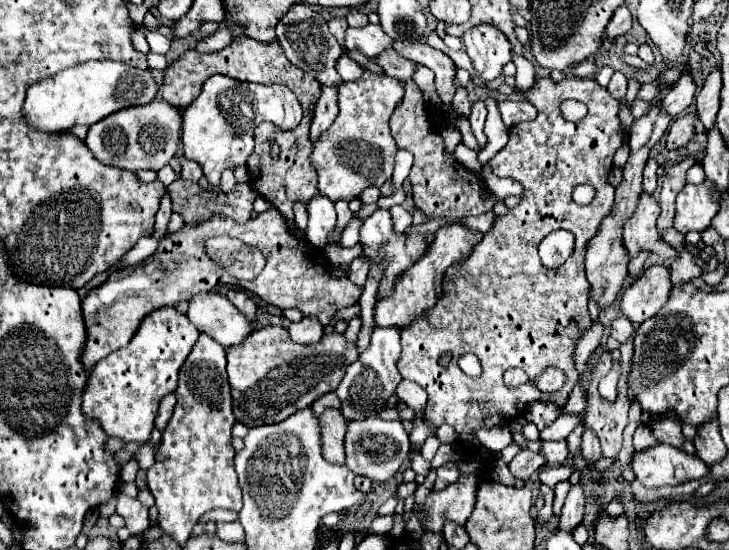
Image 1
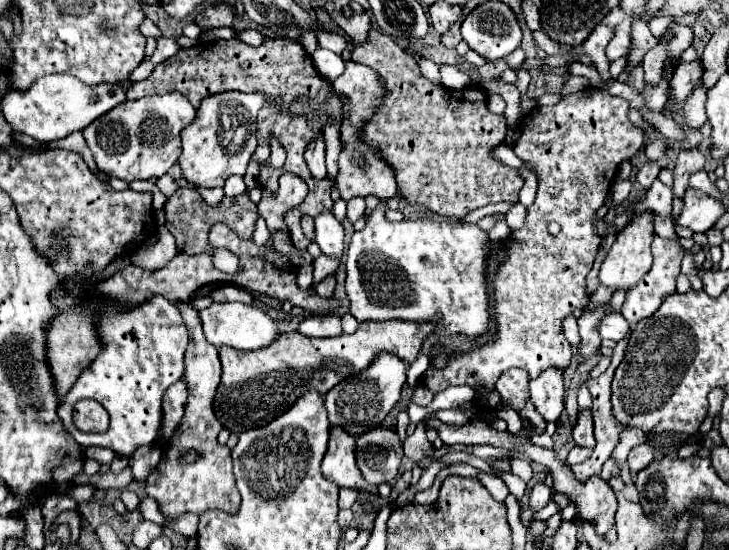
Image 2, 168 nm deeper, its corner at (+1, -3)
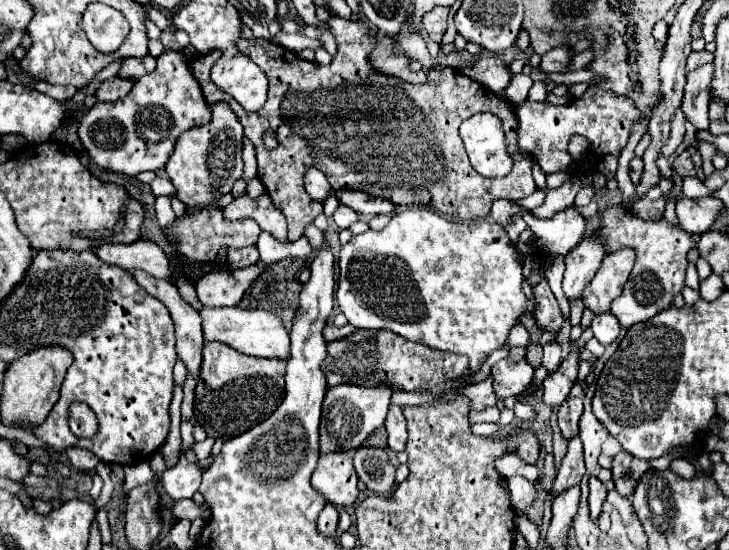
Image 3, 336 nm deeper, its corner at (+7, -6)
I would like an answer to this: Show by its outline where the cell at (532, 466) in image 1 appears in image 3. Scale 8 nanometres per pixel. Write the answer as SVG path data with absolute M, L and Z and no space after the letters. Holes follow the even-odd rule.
M510 476L508 478L508 488L510 488L512 506L518 512L524 512L532 504L532 500L536 496L534 484L530 480L526 480L524 476Z

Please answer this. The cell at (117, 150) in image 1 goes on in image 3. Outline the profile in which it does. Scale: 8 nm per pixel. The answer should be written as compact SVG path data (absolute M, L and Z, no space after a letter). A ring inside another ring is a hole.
M164 50L158 56L154 72L134 82L132 92L118 102L98 102L88 110L88 116L80 120L78 136L82 146L98 168L108 172L138 176L140 172L158 172L166 166L176 138L192 126L206 124L210 120L208 104L188 72L188 60L182 52Z

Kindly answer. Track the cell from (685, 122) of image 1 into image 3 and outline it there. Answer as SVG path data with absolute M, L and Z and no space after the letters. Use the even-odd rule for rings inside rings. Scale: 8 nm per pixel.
M712 64L688 72L686 78L688 82L684 86L682 112L694 124L696 130L708 130L708 84L712 78Z

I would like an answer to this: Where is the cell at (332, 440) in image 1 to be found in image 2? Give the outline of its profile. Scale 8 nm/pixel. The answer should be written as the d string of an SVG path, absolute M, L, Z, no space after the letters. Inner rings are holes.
M332 427L328 451L322 461L322 475L340 489L348 487L348 489L372 493L374 487L362 477L362 473L358 473L354 449L356 449L356 439L344 433L342 429Z

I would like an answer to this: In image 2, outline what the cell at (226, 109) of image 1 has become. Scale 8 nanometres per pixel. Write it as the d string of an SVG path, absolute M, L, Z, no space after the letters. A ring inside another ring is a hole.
M226 91L206 97L190 127L182 129L182 155L178 157L182 177L194 187L224 187L224 181L230 175L244 175L246 165L256 151L256 115L266 103L274 105L276 111L282 109L282 101L266 95L262 97L262 93Z

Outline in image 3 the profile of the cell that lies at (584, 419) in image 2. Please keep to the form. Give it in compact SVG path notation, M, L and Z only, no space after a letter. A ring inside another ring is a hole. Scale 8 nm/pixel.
M574 384L570 396L564 400L564 404L558 410L558 424L564 440L570 440L580 432L578 422L582 416L582 400L584 400L584 390L578 384Z

